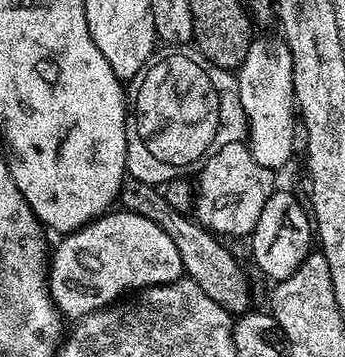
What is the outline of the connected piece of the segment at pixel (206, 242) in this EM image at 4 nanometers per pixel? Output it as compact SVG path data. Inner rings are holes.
M132 176L125 177L120 189L119 205L136 215L153 220L162 228L166 236L170 236L178 246L178 254L182 259L185 275L190 277L206 296L226 308L234 316L247 313L251 307L250 286L247 274L238 266L235 256L221 243L212 231L192 219L187 213L182 213L173 208L166 198L165 193L159 188Z

